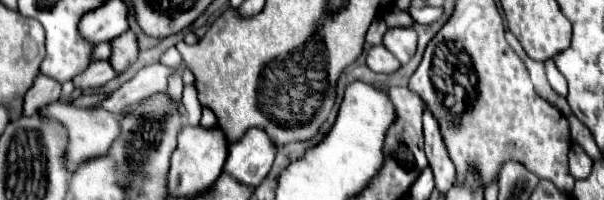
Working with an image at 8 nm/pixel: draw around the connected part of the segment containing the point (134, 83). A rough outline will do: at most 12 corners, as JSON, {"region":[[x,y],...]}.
{"region":[[150,64],[98,108],[120,112],[164,92],[180,68]]}

